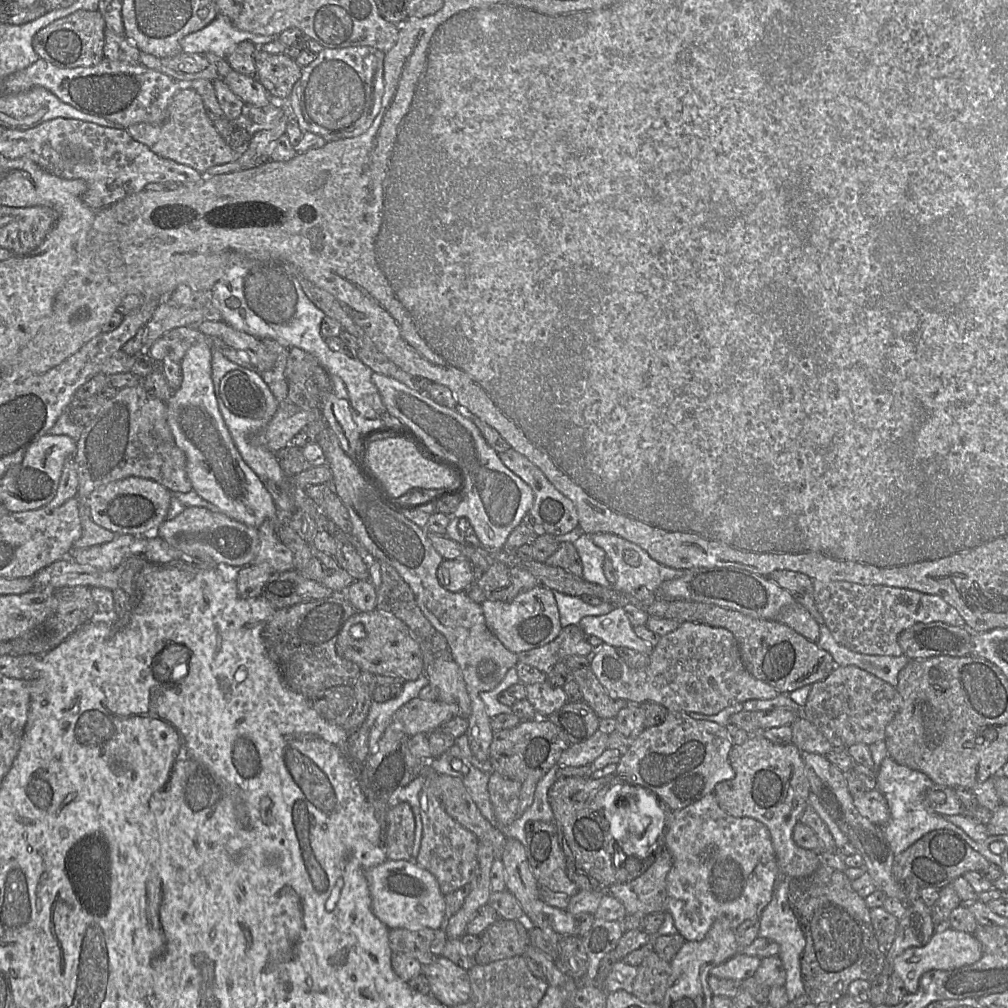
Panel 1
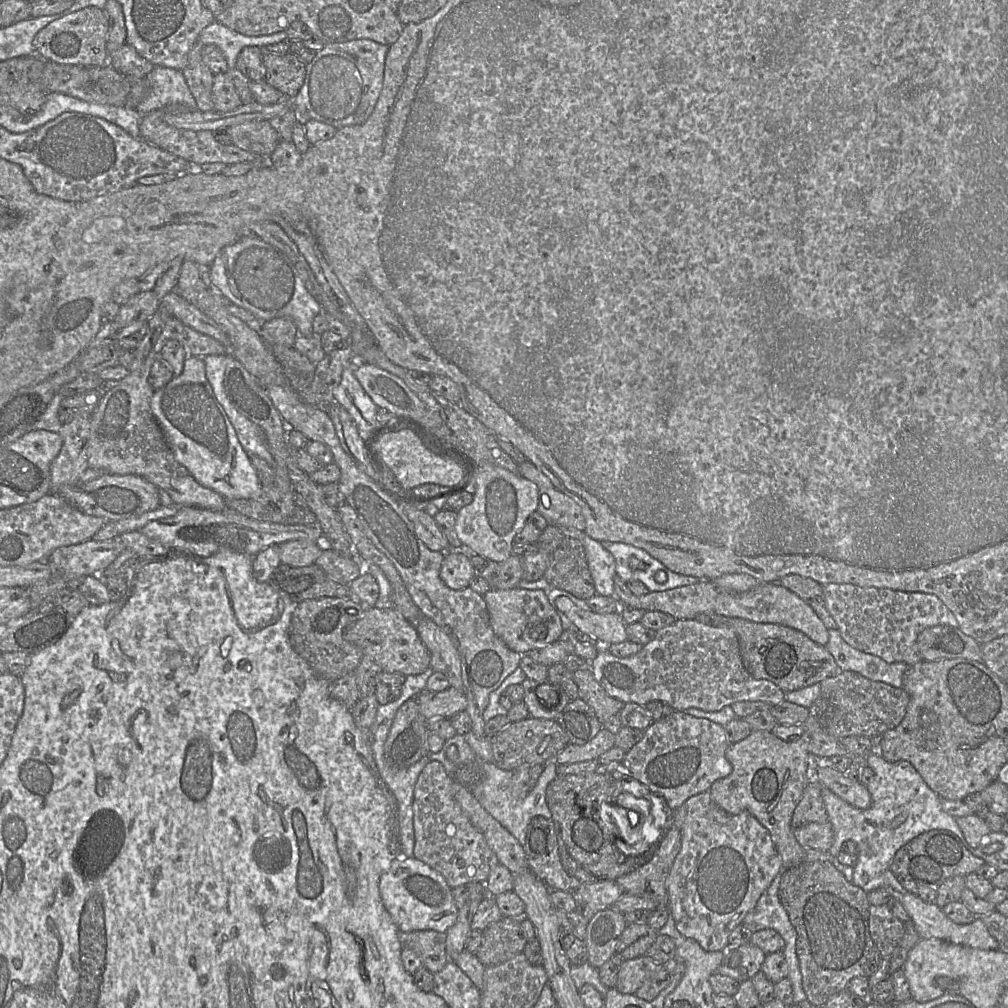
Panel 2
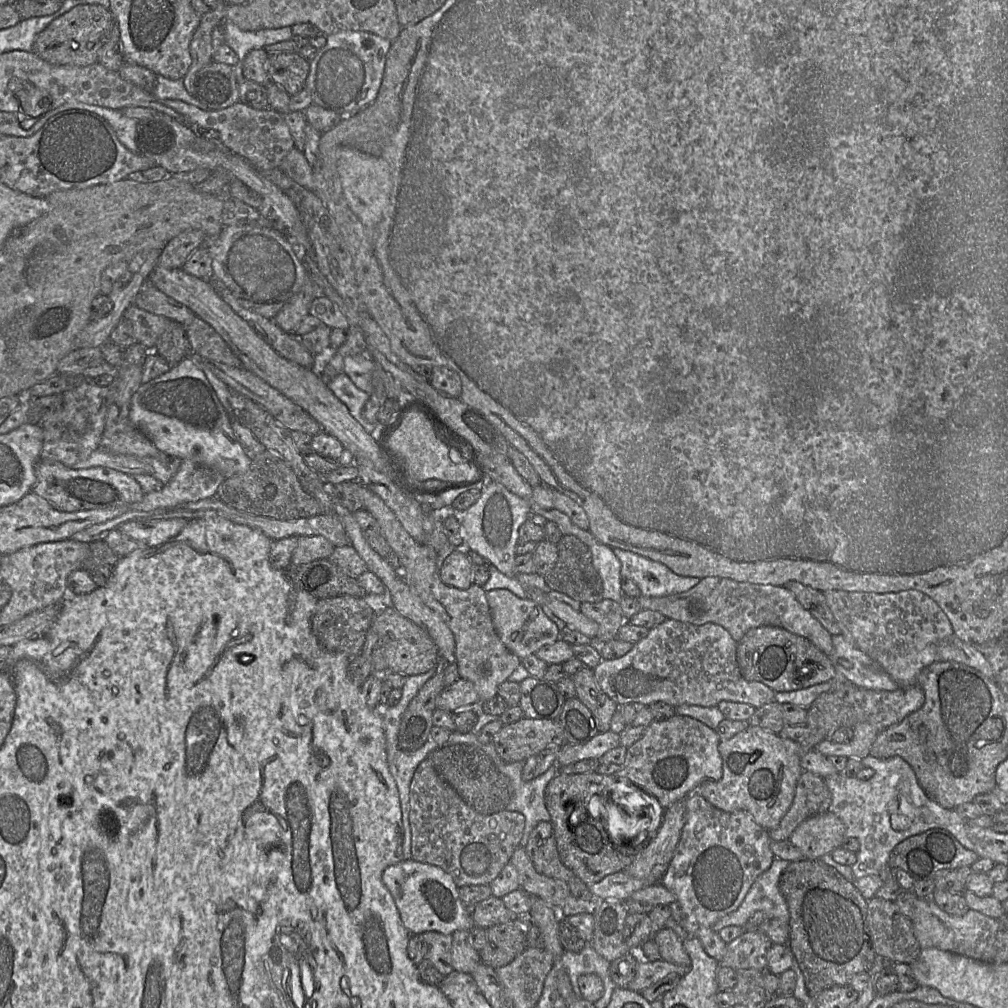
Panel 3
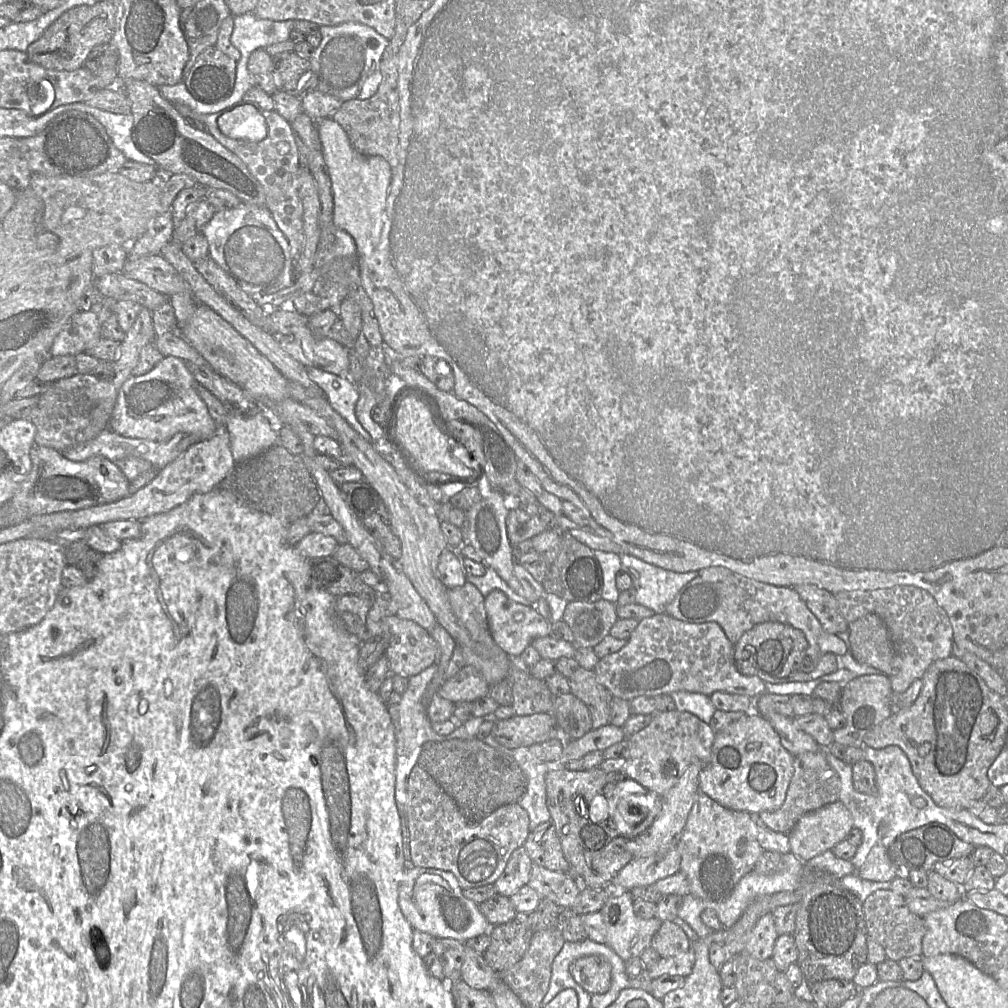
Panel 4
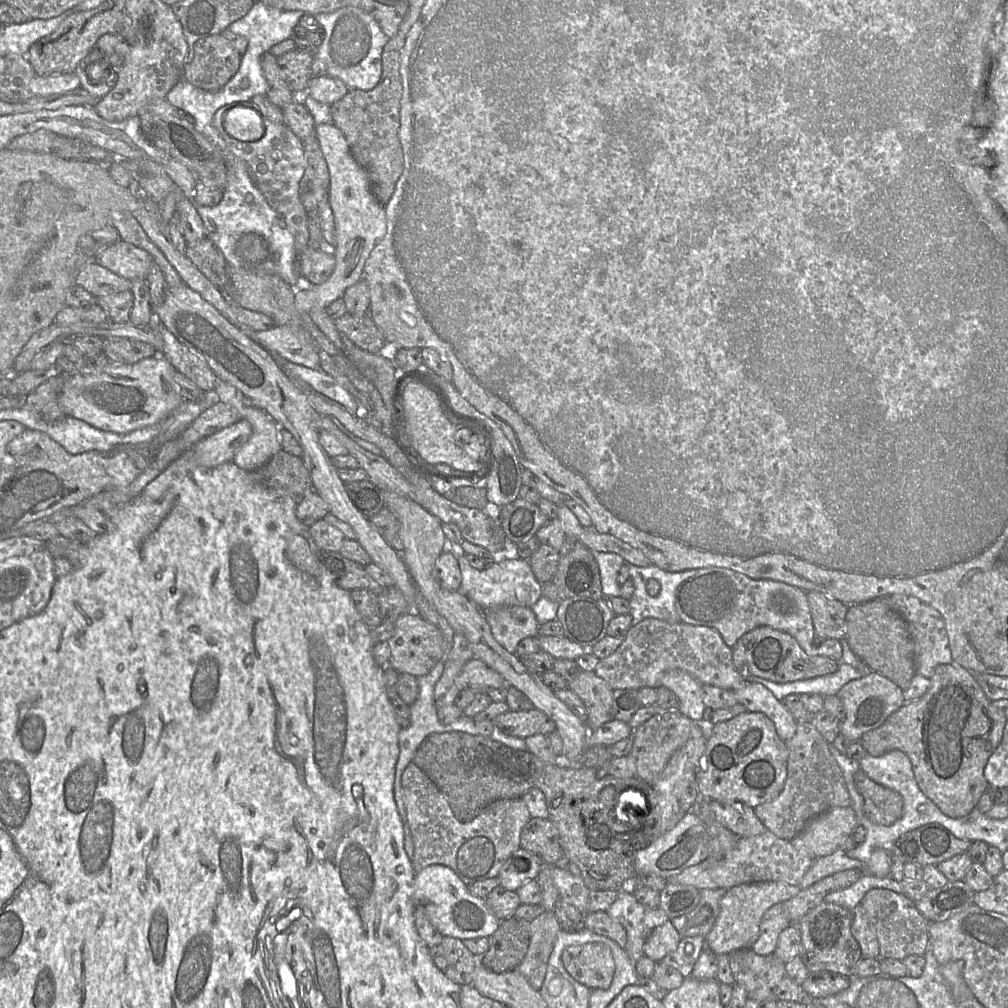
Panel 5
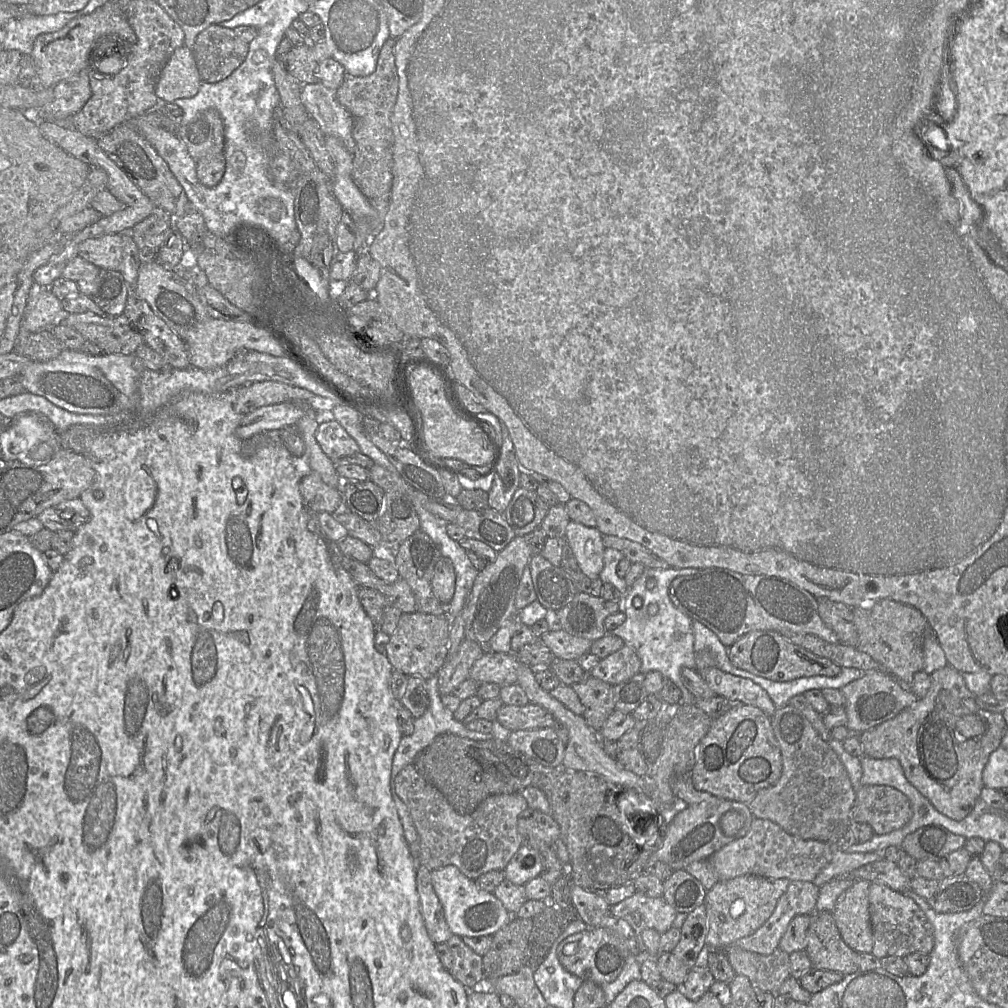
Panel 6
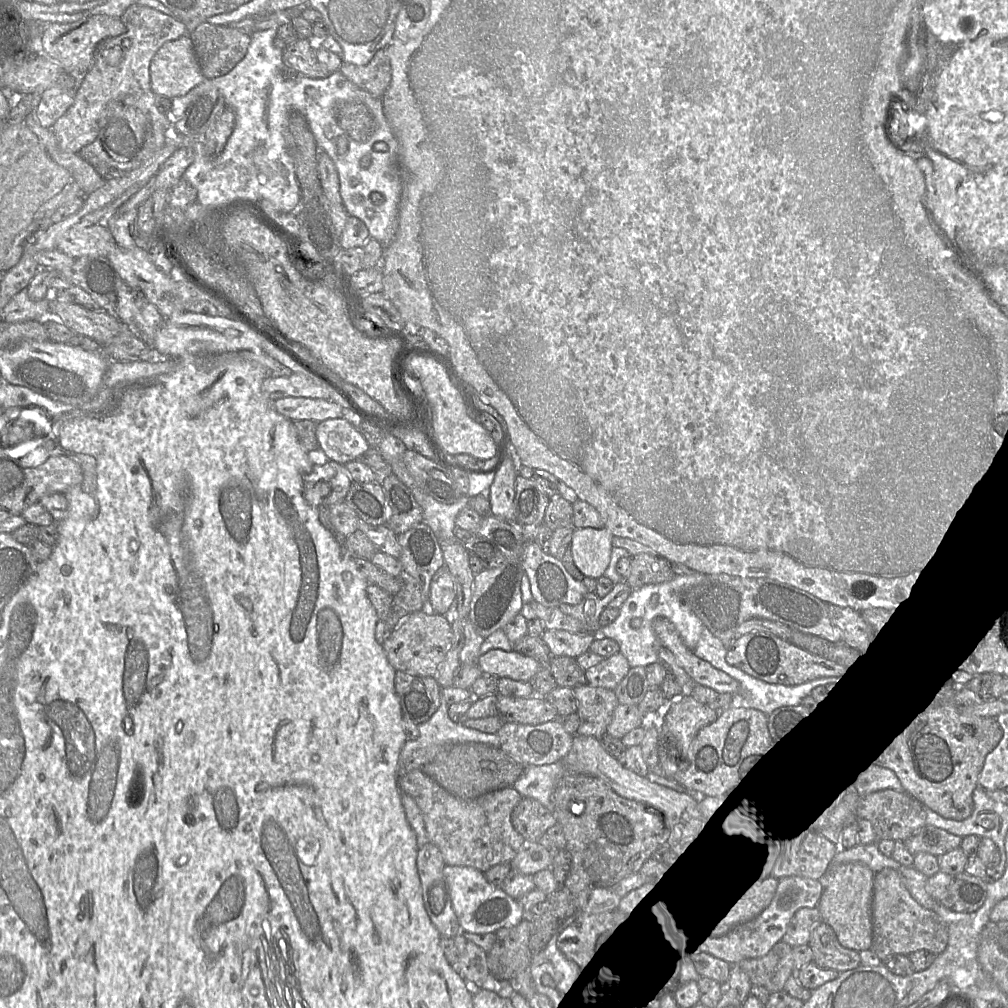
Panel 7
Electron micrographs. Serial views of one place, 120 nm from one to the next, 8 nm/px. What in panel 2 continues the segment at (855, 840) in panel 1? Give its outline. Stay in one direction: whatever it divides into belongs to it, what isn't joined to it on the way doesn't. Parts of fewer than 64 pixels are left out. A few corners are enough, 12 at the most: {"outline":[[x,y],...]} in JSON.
{"outline":[[890,869],[883,888],[903,905],[921,939],[1000,949],[981,917],[953,922],[907,891]]}

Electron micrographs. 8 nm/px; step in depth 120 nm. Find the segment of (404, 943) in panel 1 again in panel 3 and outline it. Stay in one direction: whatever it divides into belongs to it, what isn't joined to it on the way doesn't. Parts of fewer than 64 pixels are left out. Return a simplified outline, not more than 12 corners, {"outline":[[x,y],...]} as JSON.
{"outline":[[451,934],[418,935],[428,947],[426,958],[443,976],[452,966]]}

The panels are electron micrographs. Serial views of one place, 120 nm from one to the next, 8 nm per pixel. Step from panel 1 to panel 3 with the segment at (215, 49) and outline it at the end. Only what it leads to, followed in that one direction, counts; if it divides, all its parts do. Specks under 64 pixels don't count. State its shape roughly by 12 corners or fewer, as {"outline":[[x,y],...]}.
{"outline":[[223,22],[226,44],[236,53],[238,84],[248,81],[242,62],[249,51],[290,40],[289,26],[244,31]]}

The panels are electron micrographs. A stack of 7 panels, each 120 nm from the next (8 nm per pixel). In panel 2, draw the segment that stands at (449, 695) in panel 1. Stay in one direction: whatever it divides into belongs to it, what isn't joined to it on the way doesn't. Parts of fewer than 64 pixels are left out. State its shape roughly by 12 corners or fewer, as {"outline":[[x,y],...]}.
{"outline":[[425,616],[415,628],[430,668],[464,690],[460,656],[448,634]]}

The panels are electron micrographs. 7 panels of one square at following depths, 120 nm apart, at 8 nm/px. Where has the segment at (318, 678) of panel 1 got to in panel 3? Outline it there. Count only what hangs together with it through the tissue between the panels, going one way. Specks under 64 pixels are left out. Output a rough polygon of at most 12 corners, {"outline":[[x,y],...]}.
{"outline":[[363,598],[319,599],[311,628],[325,650],[361,653],[374,616]]}

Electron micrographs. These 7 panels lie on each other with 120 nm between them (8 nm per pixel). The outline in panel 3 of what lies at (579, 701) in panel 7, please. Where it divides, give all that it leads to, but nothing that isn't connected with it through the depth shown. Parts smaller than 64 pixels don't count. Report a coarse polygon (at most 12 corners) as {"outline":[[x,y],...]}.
{"outline":[[593,669],[571,676],[576,697],[599,733],[620,706],[597,684]]}

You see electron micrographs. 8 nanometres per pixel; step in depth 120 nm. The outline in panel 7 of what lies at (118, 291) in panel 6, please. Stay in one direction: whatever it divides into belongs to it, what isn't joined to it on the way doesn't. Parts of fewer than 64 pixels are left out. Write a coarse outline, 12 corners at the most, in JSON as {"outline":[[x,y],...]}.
{"outline":[[105,256],[75,258],[60,272],[107,312],[123,282]]}

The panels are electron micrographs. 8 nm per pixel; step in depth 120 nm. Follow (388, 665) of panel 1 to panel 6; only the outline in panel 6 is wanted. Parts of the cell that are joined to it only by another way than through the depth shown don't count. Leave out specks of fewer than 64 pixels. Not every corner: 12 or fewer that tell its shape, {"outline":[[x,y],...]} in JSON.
{"outline":[[402,614],[386,647],[393,670],[425,680],[448,657],[447,614]]}

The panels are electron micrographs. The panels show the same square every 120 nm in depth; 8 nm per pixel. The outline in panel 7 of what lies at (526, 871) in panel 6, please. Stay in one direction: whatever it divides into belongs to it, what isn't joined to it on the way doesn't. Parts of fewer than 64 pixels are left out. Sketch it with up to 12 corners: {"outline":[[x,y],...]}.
{"outline":[[524,840],[511,869],[534,875],[553,857],[538,842]]}

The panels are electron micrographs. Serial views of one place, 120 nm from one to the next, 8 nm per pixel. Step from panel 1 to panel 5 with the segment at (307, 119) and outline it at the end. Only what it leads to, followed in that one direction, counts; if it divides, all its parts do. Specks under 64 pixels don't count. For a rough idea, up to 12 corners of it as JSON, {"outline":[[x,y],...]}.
{"outline":[[353,6],[316,14],[313,55],[349,90],[372,90],[390,39]]}

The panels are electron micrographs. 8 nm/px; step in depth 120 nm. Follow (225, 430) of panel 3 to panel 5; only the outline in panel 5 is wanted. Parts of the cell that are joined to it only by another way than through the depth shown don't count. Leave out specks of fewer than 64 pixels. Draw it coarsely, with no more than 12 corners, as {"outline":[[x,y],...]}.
{"outline":[[156,355],[63,374],[66,416],[126,434],[184,401]]}

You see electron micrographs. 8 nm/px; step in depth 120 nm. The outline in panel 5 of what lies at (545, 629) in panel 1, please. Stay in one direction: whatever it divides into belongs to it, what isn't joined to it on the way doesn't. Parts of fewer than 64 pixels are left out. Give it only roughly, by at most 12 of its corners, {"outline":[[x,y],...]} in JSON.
{"outline":[[529,607],[483,610],[495,640],[510,653],[539,626]]}

